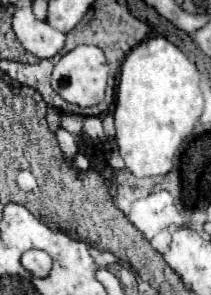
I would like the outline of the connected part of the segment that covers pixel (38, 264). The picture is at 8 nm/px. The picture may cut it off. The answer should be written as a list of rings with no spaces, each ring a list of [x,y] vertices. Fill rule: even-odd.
[[[34,249],[34,251],[24,253],[24,267],[26,267],[28,271],[32,271],[32,275],[44,277],[44,275],[48,275],[48,271],[50,271],[50,267],[52,267],[52,259],[50,259],[48,253]]]

